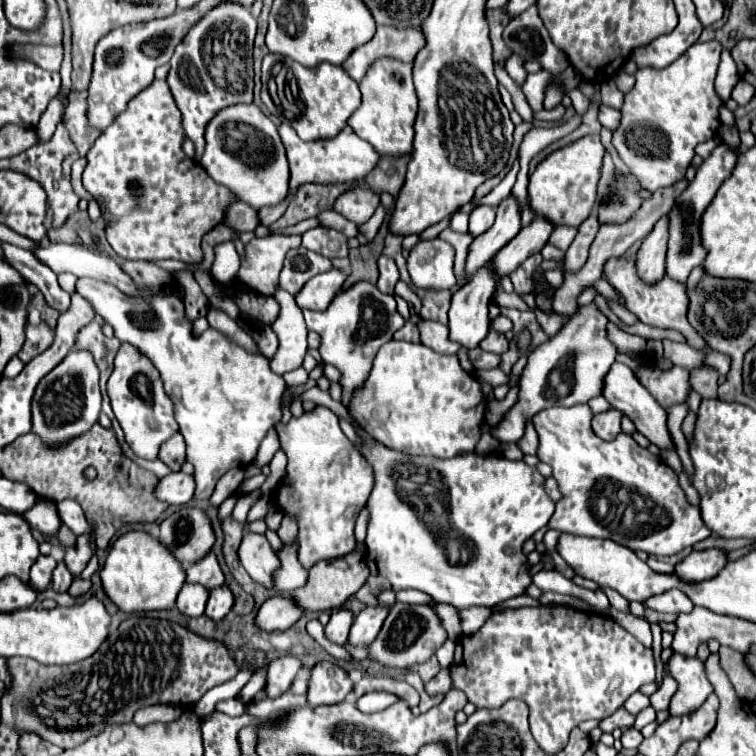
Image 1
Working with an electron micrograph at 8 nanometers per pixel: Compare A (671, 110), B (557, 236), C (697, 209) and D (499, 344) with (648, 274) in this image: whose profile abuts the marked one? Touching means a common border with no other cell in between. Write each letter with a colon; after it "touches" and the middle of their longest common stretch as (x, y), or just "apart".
A: apart
B: apart
C: touches (666, 245)
D: apart

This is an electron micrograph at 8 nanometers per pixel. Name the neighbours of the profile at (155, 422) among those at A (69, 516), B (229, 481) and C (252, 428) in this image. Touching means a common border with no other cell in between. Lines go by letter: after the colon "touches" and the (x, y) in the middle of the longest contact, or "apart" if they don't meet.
A: apart
B: apart
C: touches (160, 378)

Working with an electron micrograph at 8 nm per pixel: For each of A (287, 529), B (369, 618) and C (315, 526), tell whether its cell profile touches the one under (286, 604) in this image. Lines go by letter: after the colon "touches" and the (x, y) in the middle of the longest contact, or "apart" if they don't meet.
A: apart
B: apart
C: apart

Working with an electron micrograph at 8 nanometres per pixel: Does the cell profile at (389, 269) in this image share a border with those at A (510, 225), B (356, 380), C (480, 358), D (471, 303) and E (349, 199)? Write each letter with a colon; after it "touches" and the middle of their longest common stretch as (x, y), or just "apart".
A: apart
B: touches (383, 292)
C: apart
D: apart
E: apart

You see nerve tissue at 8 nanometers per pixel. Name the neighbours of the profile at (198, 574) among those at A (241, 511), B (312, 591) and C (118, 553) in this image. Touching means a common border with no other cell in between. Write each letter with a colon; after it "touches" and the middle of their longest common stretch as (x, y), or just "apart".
A: apart
B: apart
C: touches (185, 573)

